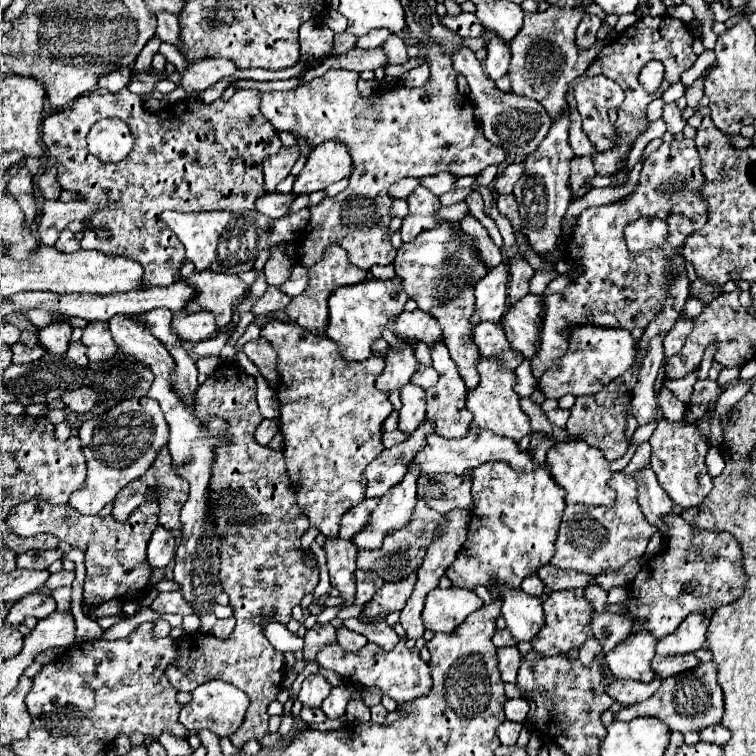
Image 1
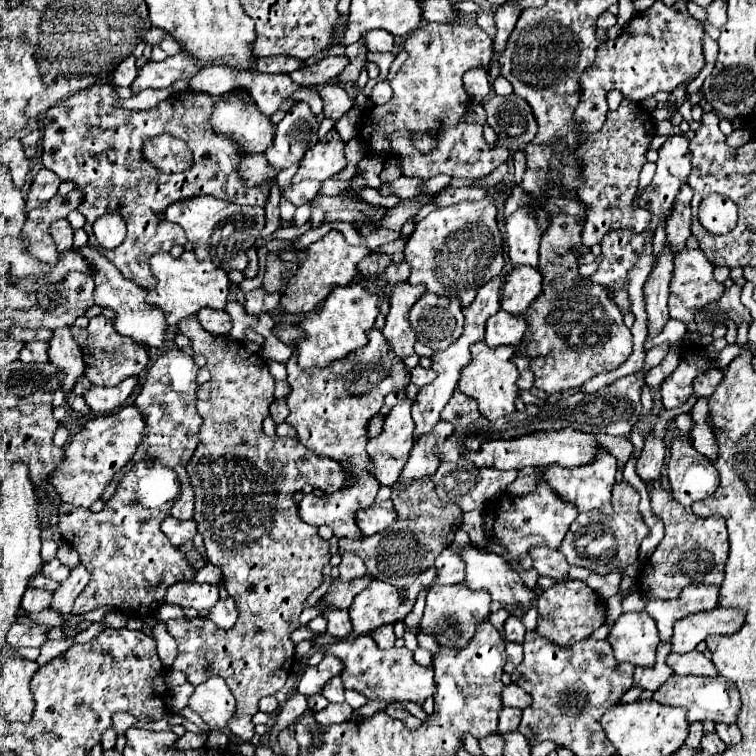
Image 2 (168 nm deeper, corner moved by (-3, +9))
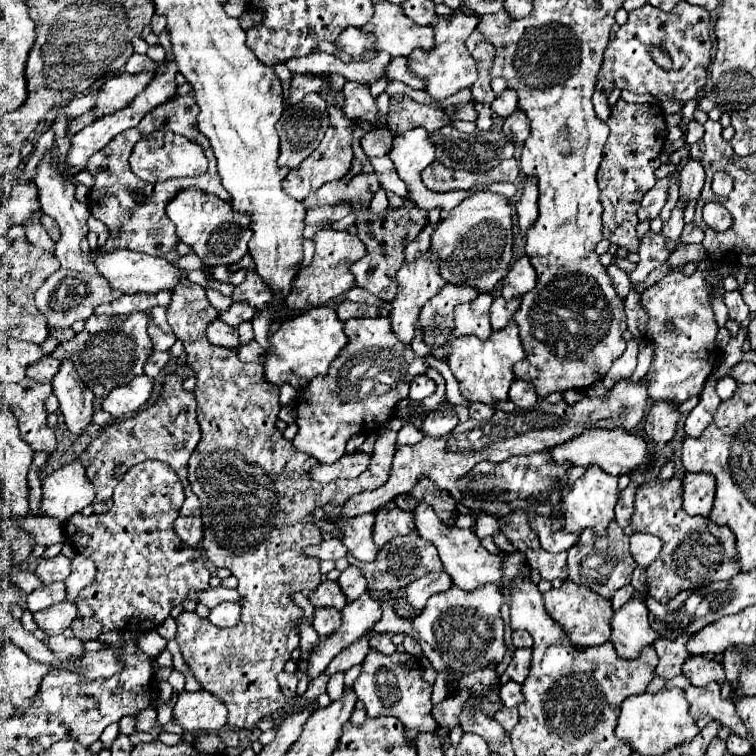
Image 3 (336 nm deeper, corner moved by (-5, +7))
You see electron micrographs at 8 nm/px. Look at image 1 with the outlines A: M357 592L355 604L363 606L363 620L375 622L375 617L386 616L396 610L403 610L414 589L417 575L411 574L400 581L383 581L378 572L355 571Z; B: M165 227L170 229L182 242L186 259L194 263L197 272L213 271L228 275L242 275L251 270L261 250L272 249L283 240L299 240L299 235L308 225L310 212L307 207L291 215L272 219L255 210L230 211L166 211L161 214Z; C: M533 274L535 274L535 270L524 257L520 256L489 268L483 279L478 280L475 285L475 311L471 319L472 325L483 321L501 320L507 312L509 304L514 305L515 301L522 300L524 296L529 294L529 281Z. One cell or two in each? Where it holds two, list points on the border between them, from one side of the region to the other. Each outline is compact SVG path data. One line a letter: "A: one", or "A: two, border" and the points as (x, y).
A: two, border (385, 581), (375, 591), (374, 595), (362, 605)
B: one
C: two, border (508, 261), (508, 287), (506, 290), (508, 304)

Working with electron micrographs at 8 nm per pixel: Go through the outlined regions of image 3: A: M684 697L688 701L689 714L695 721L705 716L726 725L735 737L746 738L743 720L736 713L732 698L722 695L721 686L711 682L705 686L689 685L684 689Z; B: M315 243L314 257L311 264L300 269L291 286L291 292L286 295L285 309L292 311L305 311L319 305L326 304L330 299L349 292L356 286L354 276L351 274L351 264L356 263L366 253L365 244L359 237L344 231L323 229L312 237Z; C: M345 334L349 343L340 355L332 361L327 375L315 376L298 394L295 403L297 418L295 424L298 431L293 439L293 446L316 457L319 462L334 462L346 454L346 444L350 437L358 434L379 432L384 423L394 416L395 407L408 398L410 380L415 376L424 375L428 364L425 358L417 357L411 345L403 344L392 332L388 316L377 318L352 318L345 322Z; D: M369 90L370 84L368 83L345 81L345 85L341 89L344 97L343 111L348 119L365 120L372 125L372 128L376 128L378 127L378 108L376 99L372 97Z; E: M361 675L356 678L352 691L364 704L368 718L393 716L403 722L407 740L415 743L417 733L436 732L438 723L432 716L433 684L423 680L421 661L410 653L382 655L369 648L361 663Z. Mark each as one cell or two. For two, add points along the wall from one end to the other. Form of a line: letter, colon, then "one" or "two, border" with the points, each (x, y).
A: one
B: one
C: one
D: one
E: one

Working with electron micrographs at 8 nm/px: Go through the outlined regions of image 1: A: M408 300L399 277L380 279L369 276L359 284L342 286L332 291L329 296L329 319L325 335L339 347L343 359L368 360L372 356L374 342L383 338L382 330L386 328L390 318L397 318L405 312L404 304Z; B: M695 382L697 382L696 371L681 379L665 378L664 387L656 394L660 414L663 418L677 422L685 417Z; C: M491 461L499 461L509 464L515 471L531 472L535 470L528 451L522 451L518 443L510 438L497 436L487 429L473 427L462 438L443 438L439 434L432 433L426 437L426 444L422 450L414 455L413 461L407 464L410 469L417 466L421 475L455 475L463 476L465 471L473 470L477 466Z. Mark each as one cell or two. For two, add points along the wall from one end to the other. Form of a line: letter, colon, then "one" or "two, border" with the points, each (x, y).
A: one
B: two, border (663, 388), (666, 387), (687, 404)
C: one

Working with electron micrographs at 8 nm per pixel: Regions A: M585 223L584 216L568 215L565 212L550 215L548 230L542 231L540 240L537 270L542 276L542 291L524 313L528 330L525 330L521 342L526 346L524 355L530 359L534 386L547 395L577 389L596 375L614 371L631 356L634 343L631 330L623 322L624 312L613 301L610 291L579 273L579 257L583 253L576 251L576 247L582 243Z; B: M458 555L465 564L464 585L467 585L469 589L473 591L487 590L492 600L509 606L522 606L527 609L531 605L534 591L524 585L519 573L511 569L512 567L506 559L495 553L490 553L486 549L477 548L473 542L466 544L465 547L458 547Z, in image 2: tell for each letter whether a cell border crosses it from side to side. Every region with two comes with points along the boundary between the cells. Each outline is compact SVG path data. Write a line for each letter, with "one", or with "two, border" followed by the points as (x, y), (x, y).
A: one
B: one

